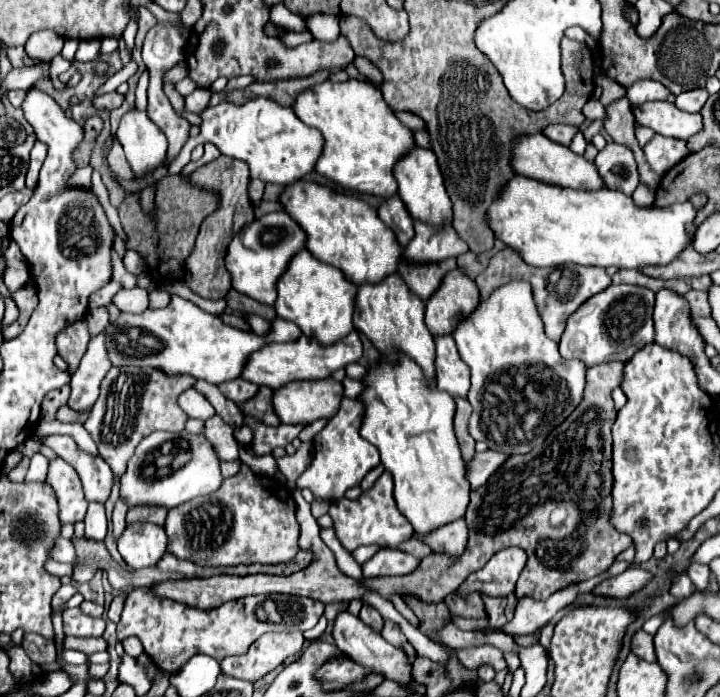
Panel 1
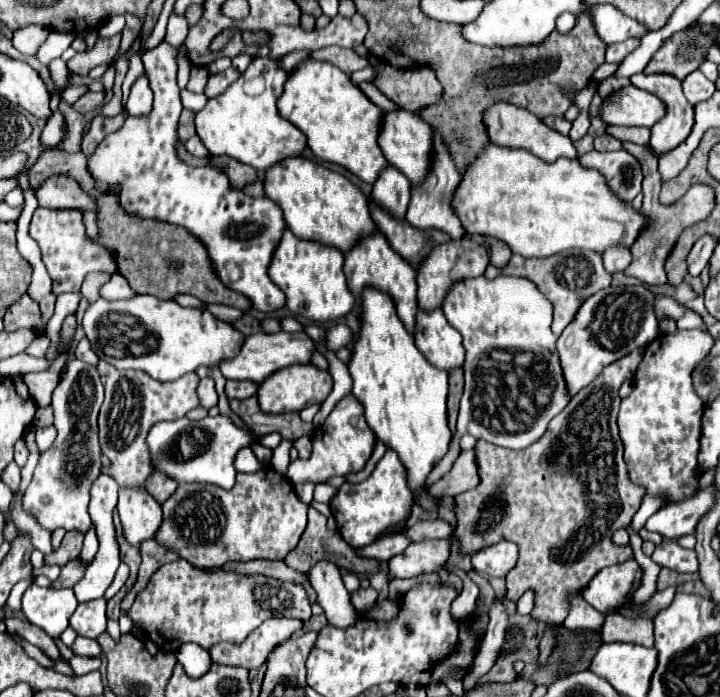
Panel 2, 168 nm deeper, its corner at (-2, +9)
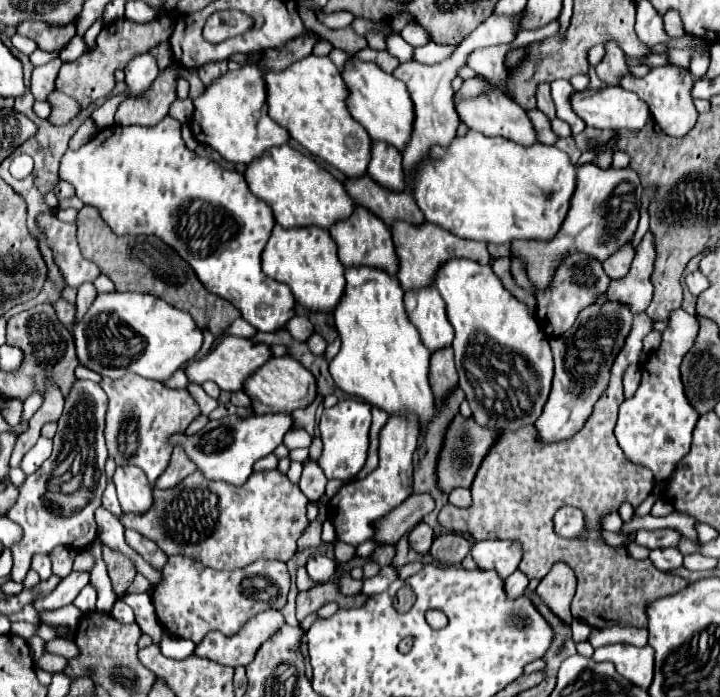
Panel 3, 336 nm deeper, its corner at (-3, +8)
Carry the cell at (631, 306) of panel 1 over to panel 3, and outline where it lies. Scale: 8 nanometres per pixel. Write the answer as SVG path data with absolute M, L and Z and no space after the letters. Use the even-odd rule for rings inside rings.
M599 300L597 304L591 304L579 314L569 334L549 340L555 360L555 378L549 400L535 422L537 440L541 444L551 444L571 438L591 418L595 402L601 398L601 394L609 384L609 370L613 358L625 344L625 338L629 336L631 320L633 316L627 306L621 306L619 302Z

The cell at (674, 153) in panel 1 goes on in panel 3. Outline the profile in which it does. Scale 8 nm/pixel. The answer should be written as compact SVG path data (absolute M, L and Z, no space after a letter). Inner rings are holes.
M659 66L649 70L643 78L635 78L635 76L621 76L619 86L637 94L651 110L651 116L655 118L655 122L661 126L661 130L669 136L685 136L697 122L697 110L693 106L693 98L691 98L691 88L693 88L693 78L689 74L687 68L679 68L679 66Z

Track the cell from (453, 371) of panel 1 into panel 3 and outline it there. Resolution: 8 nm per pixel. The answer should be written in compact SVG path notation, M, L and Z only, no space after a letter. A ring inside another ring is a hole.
M435 286L405 292L405 308L411 322L419 328L423 344L435 352L453 342L453 326L445 318L445 302Z

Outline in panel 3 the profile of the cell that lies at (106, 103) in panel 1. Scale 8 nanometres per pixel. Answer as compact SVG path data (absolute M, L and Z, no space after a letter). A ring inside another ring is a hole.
M53 90L49 96L47 96L47 102L51 104L51 114L49 114L49 122L53 126L61 126L61 124L67 124L71 122L77 114L79 114L79 106L77 102L73 102L73 98L67 98L65 94Z

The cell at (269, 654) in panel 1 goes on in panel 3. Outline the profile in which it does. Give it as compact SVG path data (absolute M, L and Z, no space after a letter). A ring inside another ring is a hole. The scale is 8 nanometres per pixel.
M269 608L245 622L233 636L209 632L197 644L195 654L211 658L223 666L247 666L253 660L253 654L257 654L257 646L261 646L261 642L265 642L265 638L269 638L269 634L273 634L273 630L283 624L285 618L281 612Z

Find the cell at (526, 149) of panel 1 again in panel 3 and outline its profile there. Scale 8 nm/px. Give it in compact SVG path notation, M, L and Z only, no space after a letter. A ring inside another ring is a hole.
M493 90L489 94L479 94L479 96L473 96L473 98L459 98L459 96L453 96L453 106L455 106L455 112L459 116L459 120L469 128L469 130L477 130L485 136L503 136L503 138L509 138L513 142L519 142L523 146L531 146L535 144L535 130L525 114L525 110L511 98L507 98L503 92L499 90Z

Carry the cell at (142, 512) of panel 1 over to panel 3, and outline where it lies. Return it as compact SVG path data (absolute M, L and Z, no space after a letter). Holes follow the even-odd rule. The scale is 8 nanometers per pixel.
M175 446L173 448L171 458L173 458L173 462L169 462L167 470L155 482L155 486L161 488L161 490L177 486L183 478L187 478L189 474L193 474L197 470L197 466L187 458L187 454L185 454L185 450L181 446Z

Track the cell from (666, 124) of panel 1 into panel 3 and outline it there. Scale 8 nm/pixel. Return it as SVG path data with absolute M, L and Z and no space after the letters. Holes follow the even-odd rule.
M609 86L609 88L595 90L595 92L573 92L569 96L569 102L571 102L573 112L587 126L593 126L593 128L611 128L611 130L629 128L629 130L639 130L651 118L649 108L645 106L645 102L639 102L639 98L633 92L627 92L621 86Z

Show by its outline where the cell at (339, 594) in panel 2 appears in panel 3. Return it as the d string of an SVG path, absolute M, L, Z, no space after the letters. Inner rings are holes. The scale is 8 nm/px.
M315 552L313 556L309 556L309 558L307 558L305 568L307 568L307 574L309 574L315 582L325 584L325 582L329 582L329 580L333 578L337 564L335 564L335 560L327 558L325 554Z

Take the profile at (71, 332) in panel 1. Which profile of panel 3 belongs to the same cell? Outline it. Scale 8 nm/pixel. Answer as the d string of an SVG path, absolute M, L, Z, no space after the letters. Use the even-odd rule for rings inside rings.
M59 298L59 300L55 302L55 310L57 310L57 316L59 316L61 324L67 326L67 328L71 328L71 324L73 324L73 320L75 320L75 306L69 304L67 300Z

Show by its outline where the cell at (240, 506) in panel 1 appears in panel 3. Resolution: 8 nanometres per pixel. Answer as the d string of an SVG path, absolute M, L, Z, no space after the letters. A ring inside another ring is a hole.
M199 470L189 474L183 482L179 482L175 488L159 490L153 488L153 506L143 514L121 514L123 528L133 528L145 538L157 542L157 546L167 554L185 554L193 560L199 560L201 564L215 568L215 570L235 570L243 568L257 560L281 560L287 562L295 550L297 540L309 526L305 506L307 498L301 494L299 486L291 484L285 474L279 470L263 470L253 472L249 480L243 486L233 486L223 480L209 480Z

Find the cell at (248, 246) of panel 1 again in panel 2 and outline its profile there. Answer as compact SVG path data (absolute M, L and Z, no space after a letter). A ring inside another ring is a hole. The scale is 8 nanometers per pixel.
M162 41L154 49L148 49L142 55L142 61L146 67L146 77L148 77L150 89L154 93L154 109L148 117L128 117L118 131L110 133L96 147L94 155L88 159L88 171L98 181L98 187L102 191L112 191L112 187L120 183L120 187L122 187L120 199L128 213L134 213L140 217L162 219L162 221L168 221L174 225L184 225L192 235L202 239L202 243L208 249L208 257L212 259L216 273L224 281L224 285L248 295L254 309L264 311L264 313L276 311L276 309L284 307L286 297L284 297L282 289L278 289L270 281L268 267L272 263L272 255L274 255L284 231L288 229L284 213L268 197L254 199L254 197L244 195L238 189L232 189L228 185L228 179L224 177L224 173L218 173L212 167L194 169L176 157L176 147L174 147L176 145L176 127L178 127L180 111L184 109L182 101L180 101L180 89L176 83L176 71L178 71L176 57L178 57L178 51L172 45L168 45L166 41Z

